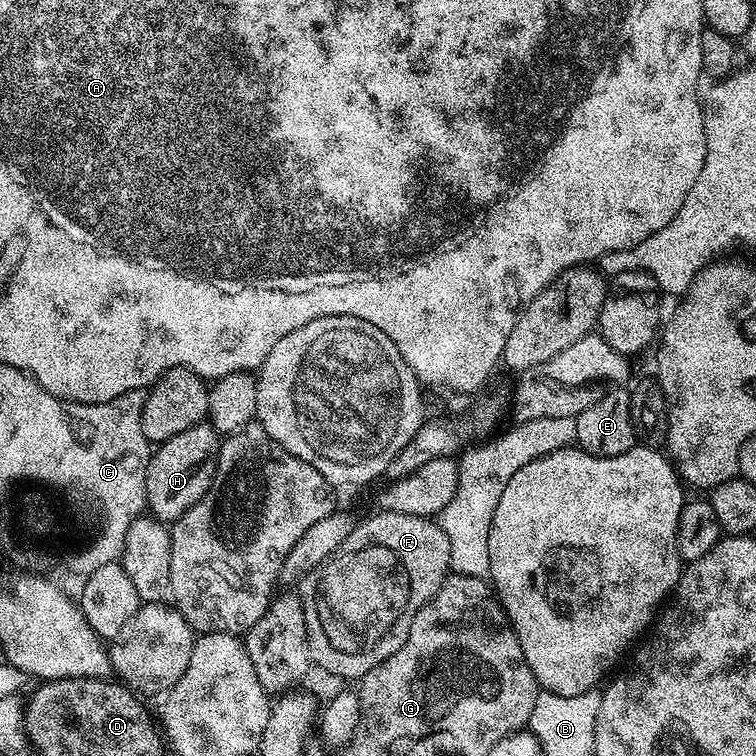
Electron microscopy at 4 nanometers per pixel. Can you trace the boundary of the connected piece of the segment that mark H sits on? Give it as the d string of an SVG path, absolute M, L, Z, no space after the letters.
M201 422L163 441L152 453L147 466L146 504L153 519L173 524L208 493L216 472L220 434L211 423Z

